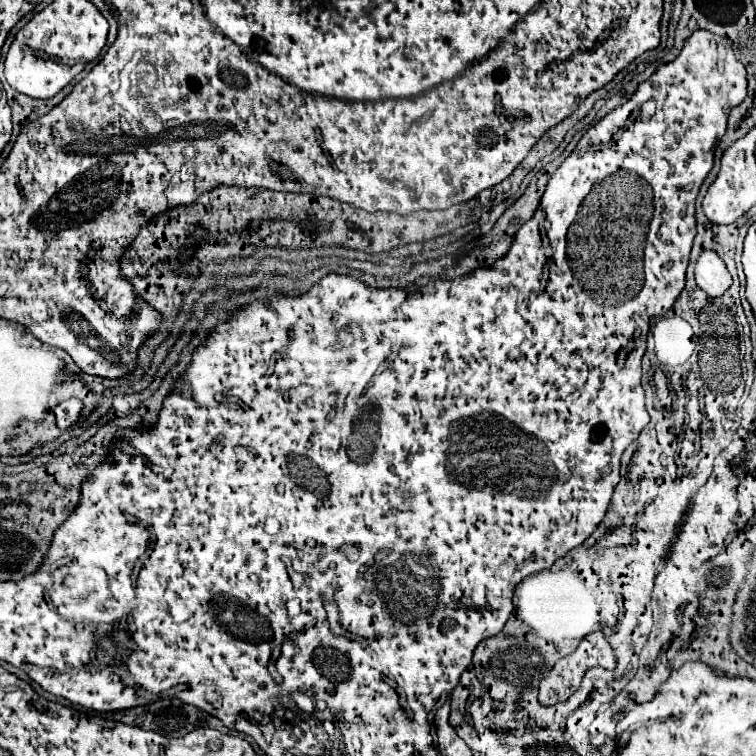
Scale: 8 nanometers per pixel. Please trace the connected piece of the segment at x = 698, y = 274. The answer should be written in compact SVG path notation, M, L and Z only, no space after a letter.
M711 250L699 256L695 266L695 280L697 286L711 296L721 296L731 286L731 274L725 268L725 262Z

